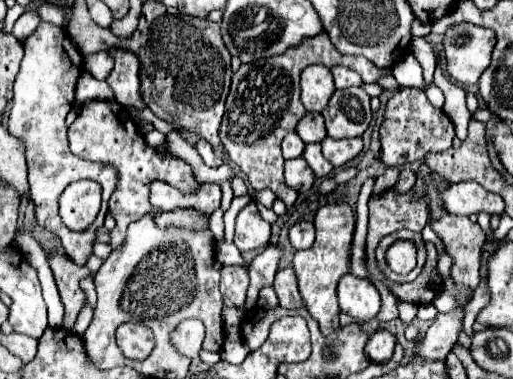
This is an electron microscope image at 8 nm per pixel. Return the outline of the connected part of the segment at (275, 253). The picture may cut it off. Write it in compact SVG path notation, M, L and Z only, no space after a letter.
M272 244L250 262L250 268L248 268L250 286L248 286L248 296L246 296L246 310L252 310L256 306L258 292L262 288L272 286L274 276L280 268L280 260L282 260L282 248L278 244Z

